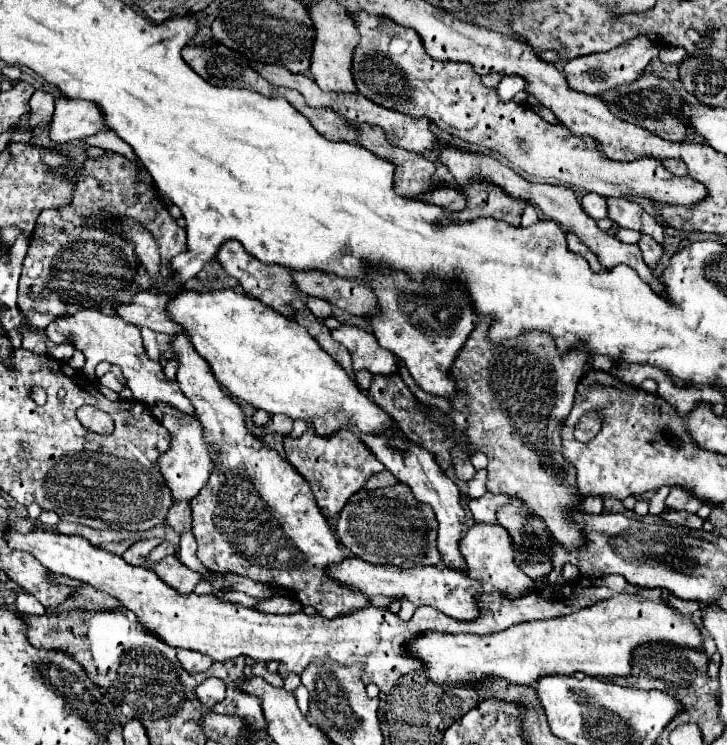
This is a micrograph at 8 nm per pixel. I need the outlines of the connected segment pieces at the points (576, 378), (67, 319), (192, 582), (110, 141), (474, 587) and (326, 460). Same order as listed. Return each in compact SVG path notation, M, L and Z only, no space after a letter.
M480 318L452 366L452 376L458 382L458 396L450 400L454 406L450 420L456 424L456 428L462 426L462 432L468 436L472 450L480 450L488 456L490 474L486 488L492 494L504 492L512 498L524 500L524 504L528 504L546 522L552 536L560 540L564 548L580 548L580 526L576 520L572 520L572 512L582 512L580 504L584 498L576 488L576 468L572 468L572 464L562 456L560 432L572 410L576 386L584 374L588 354L578 348L560 356L552 338L538 330L506 340L500 346L492 346L486 338L486 332L488 318Z
M82 308L80 312L72 314L72 316L60 316L58 320L52 320L46 326L46 338L54 344L72 344L78 352L82 352L86 356L84 374L92 382L98 380L96 366L106 360L106 362L122 368L122 372L128 380L126 386L132 390L134 400L144 402L148 406L154 406L156 402L166 402L184 414L194 414L192 402L180 392L180 386L176 384L176 380L166 380L162 366L144 354L140 328L126 324L124 320L120 320L120 316L116 316L116 314L108 316L102 312L96 312L94 308Z
M166 556L160 560L160 564L154 568L154 572L174 590L180 594L190 594L194 592L196 584L202 582L202 574L196 570L190 570L184 566L176 556Z
M98 132L94 136L86 138L86 144L90 146L98 146L98 148L106 148L110 152L118 152L122 156L128 156L132 162L138 164L136 154L132 152L132 148L128 148L128 144L124 144L124 140L120 140L118 136L114 136L114 132Z
M352 556L340 564L334 564L330 574L342 584L356 588L358 592L364 592L368 596L382 594L382 596L394 596L398 600L408 600L414 606L432 606L442 614L464 622L476 620L476 616L480 616L480 606L476 604L476 596L480 596L482 592L482 582L472 580L466 572L460 570L438 568L438 566L412 566L412 568L400 568L390 564L374 566Z
M308 428L300 438L284 436L284 450L288 462L312 484L312 492L326 518L336 516L348 498L364 488L372 474L384 470L384 464L380 464L380 460L350 430L336 432L336 436L316 436L316 432Z

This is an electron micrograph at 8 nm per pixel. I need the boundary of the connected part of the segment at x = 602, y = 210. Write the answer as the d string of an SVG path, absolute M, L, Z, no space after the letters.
M588 192L584 198L582 198L582 208L588 216L592 216L594 220L602 220L608 216L608 208L606 208L606 198L600 198L598 194L594 192Z

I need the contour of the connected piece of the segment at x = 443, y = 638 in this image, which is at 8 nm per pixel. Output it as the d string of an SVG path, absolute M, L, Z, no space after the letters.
M614 594L574 614L522 622L490 636L424 632L406 644L406 652L422 660L426 676L436 684L472 686L488 680L488 676L500 676L510 684L534 686L540 676L572 676L578 670L588 676L630 676L636 648L652 642L668 642L692 650L704 648L702 628L692 614L680 614L664 602L640 600L634 594Z

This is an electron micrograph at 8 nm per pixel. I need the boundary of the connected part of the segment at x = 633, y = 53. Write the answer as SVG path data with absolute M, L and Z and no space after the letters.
M636 38L632 42L624 42L608 52L586 54L586 56L578 56L574 60L568 60L564 66L564 76L566 76L572 90L592 94L592 96L602 96L610 88L632 84L634 80L638 80L638 76L642 74L642 70L648 66L648 62L654 56L656 56L656 46L652 46L644 38Z

